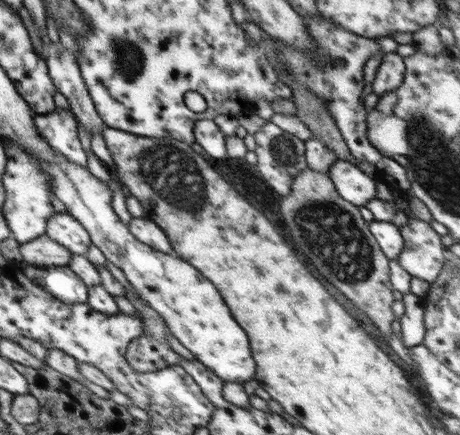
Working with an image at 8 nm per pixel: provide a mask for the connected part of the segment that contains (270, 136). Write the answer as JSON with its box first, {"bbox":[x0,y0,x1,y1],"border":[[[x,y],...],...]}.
{"bbox":[254,121,307,196],"border":[[[269,121],[254,134],[257,149],[257,170],[279,194],[287,196],[295,176],[307,168],[306,147],[303,140],[283,132]]]}

